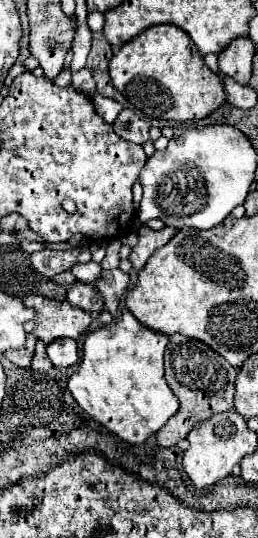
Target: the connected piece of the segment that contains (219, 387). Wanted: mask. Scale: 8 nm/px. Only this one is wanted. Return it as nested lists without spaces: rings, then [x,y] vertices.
[[[174,335],[166,347],[164,355],[164,367],[166,367],[166,381],[174,395],[180,401],[178,413],[156,433],[156,441],[162,447],[172,447],[178,441],[186,439],[190,429],[210,419],[212,415],[232,411],[234,409],[234,381],[236,381],[236,369],[222,359],[216,351],[206,347],[200,341],[186,341],[182,335]]]

